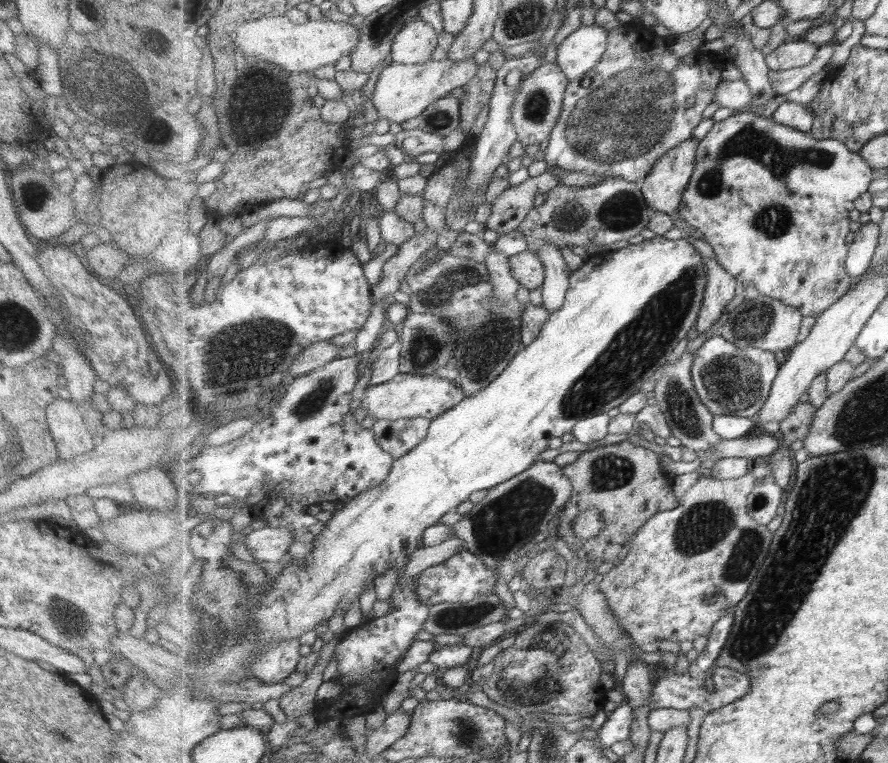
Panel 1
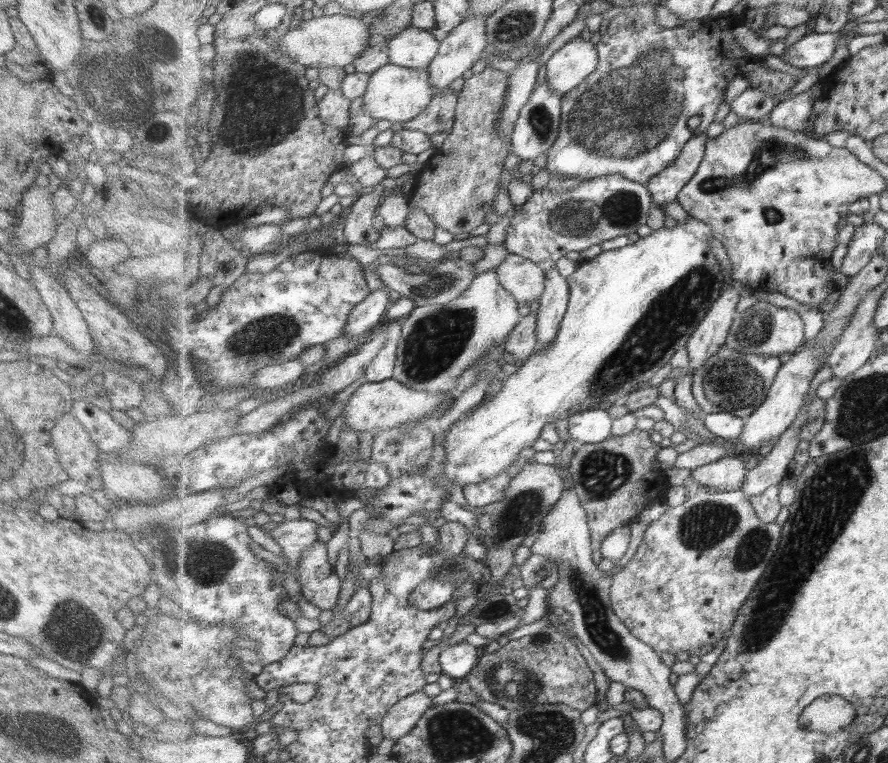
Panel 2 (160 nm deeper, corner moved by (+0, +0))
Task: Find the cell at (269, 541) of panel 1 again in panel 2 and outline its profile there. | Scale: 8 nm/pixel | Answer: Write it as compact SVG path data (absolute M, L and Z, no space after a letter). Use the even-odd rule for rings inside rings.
M307 519L284 520L268 533L281 546L282 555L279 556L297 569L302 552L319 542L319 526Z

